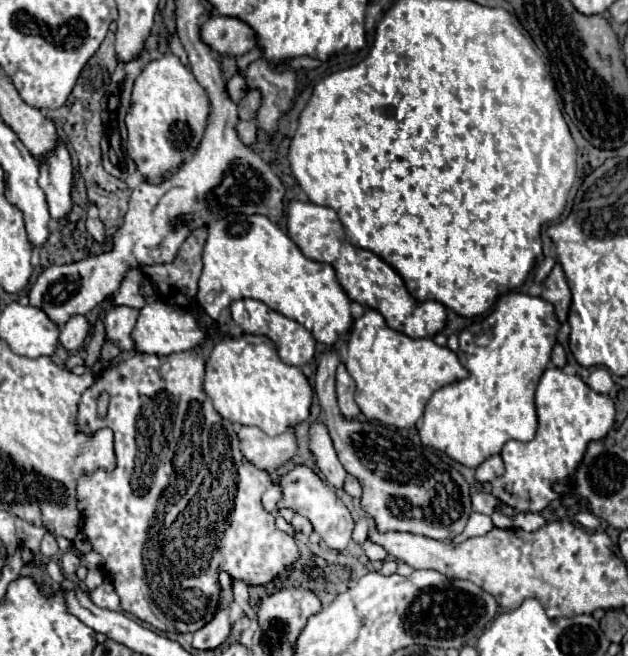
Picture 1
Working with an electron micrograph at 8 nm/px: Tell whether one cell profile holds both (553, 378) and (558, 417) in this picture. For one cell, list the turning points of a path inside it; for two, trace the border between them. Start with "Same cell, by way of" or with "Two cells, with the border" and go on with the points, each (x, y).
Same cell, by way of (548, 398)

